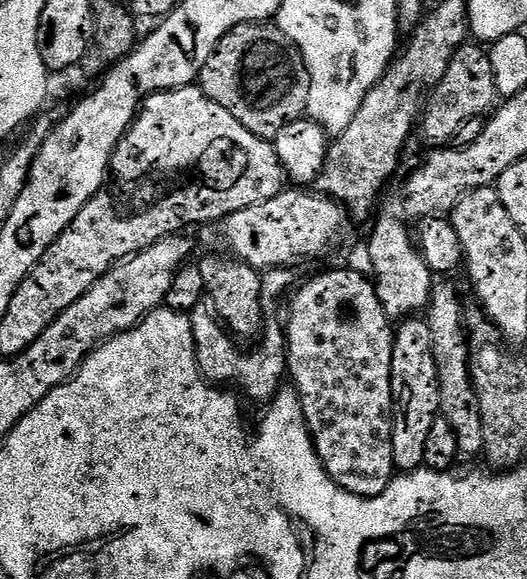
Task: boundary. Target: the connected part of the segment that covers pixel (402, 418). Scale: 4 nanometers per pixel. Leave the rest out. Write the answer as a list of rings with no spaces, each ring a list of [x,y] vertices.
[[[409,317],[395,328],[392,341],[392,466],[397,472],[417,470],[424,463],[426,437],[440,415],[440,390],[427,322]]]

